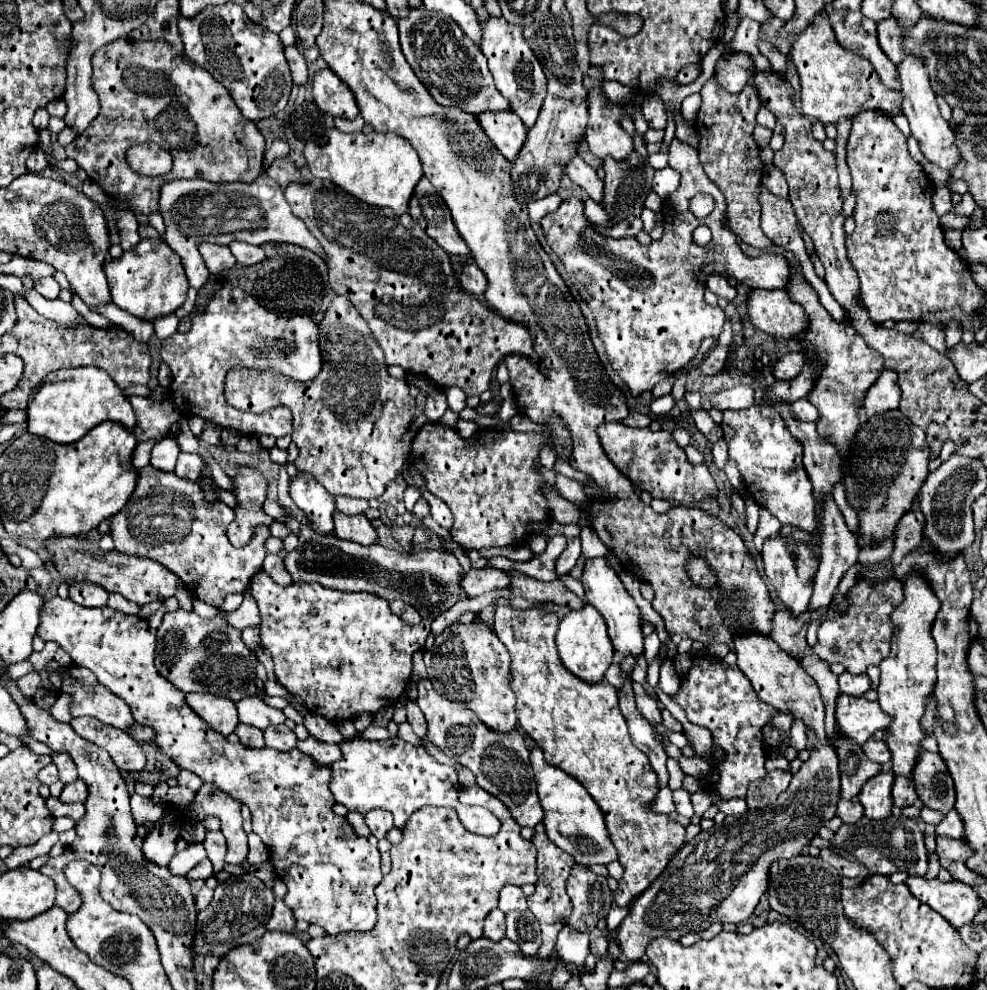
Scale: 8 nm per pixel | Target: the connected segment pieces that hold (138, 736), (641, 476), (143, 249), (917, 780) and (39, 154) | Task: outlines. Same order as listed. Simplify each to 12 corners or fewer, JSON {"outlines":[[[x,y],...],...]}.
{"outlines":[[[138,722],[128,728],[134,740],[154,742],[156,732]],[[604,422],[610,462],[652,498],[716,498],[670,432]],[[162,238],[104,262],[112,302],[140,320],[186,300],[180,256]],[[922,752],[914,786],[926,808],[948,814],[954,782],[936,752]],[[40,148],[28,156],[26,162],[28,172],[46,170],[44,152]]]}

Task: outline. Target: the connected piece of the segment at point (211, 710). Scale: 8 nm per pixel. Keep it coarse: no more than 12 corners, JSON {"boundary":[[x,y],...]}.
{"boundary":[[186,694],[186,702],[216,732],[236,730],[232,700]]}

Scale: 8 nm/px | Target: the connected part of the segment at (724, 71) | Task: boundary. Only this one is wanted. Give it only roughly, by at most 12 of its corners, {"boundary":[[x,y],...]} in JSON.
{"boundary":[[750,54],[718,60],[714,76],[736,94],[754,72]]}

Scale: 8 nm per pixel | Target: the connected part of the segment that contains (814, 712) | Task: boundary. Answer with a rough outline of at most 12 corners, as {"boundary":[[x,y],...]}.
{"boundary":[[760,632],[736,638],[758,698],[824,738],[812,676]]}

